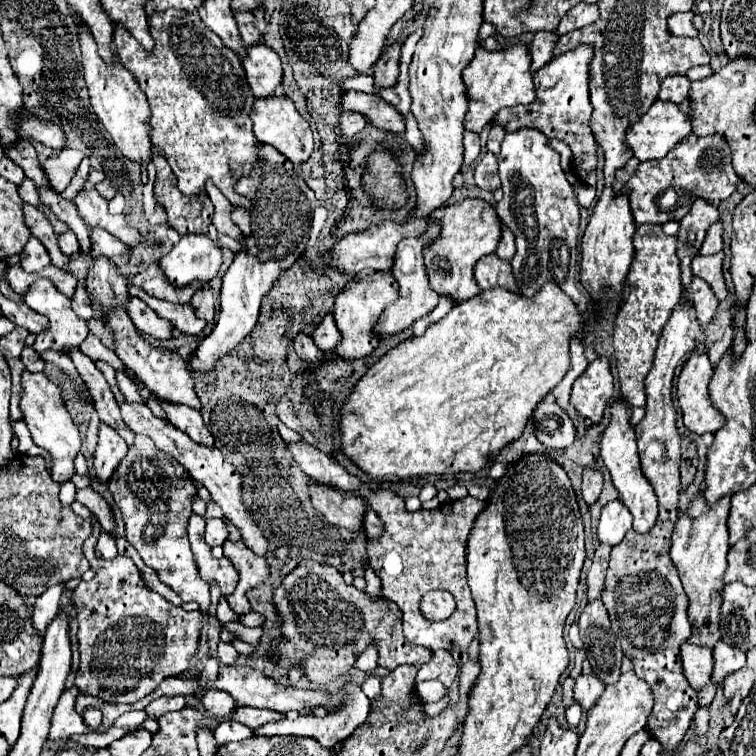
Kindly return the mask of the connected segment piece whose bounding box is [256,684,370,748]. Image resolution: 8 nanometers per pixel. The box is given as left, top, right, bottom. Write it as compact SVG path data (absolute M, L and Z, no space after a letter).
M346 684L346 690L348 690L348 700L344 704L344 708L328 714L326 718L314 718L314 716L298 716L298 720L288 720L288 718L282 718L280 722L270 722L270 724L264 724L262 728L256 730L256 734L264 734L264 736L274 736L274 734L298 734L298 736L308 736L308 738L314 738L320 746L324 748L334 748L342 738L348 738L358 726L364 724L368 712L370 712L370 700L364 696L364 692L360 690L360 686L356 684Z

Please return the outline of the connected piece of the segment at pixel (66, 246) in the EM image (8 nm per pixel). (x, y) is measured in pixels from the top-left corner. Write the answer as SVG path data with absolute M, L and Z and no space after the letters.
M62 232L62 234L58 234L58 246L60 246L60 250L62 250L66 256L72 256L72 254L76 254L76 252L80 250L78 238L76 238L72 232Z

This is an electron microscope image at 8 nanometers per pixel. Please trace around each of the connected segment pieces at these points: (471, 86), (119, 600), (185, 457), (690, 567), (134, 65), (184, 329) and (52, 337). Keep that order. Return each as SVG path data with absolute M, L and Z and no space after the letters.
M512 44L500 52L488 52L484 48L476 50L472 62L462 72L462 80L464 80L466 96L468 96L466 130L480 134L482 128L490 124L494 114L498 114L502 108L530 104L534 100L534 82L530 74L530 62L532 62L530 52L520 44Z
M96 534L84 542L84 556L92 564L96 576L90 582L78 584L72 592L80 646L80 670L76 672L74 686L80 694L92 694L104 698L110 704L134 704L150 694L164 678L180 676L190 668L190 660L198 654L204 614L176 608L172 602L164 600L144 584L136 564L130 558L116 556L112 560L100 560L94 554L94 546Z
M122 402L120 404L120 410L122 410L122 418L126 422L126 426L136 432L136 434L144 434L148 438L154 440L154 444L164 450L166 454L172 454L172 458L176 458L188 472L192 478L196 478L200 484L204 484L208 488L208 492L212 494L212 500L216 504L220 504L220 508L224 510L224 516L228 520L232 520L240 532L242 532L242 538L246 542L246 546L256 552L258 556L266 556L266 550L268 550L268 542L266 538L262 536L262 530L256 526L256 522L252 520L252 516L248 514L248 510L244 508L242 500L240 500L240 494L242 494L242 488L240 488L240 474L236 472L236 468L226 462L226 458L222 456L222 452L218 448L208 448L204 444L196 444L186 432L174 428L170 422L158 418L152 414L152 410L142 404L142 402Z
M700 492L694 498L690 510L686 514L680 514L680 520L676 522L670 558L690 598L690 606L688 606L688 618L692 624L692 636L688 638L690 644L714 646L720 640L720 590L724 586L722 582L724 572L728 568L728 562L726 562L728 512L730 512L730 496L718 500L714 506L708 506L704 502L704 494Z
M166 10L160 14L148 16L148 26L150 34L154 38L154 48L152 52L146 52L140 42L136 42L132 36L126 34L124 26L116 26L116 42L112 44L118 58L122 64L134 72L140 88L146 92L148 102L150 102L150 140L156 150L160 150L170 168L174 170L178 178L178 188L186 196L204 196L204 182L212 178L212 182L222 190L222 194L230 200L232 206L250 206L250 200L236 194L234 182L240 176L248 176L252 168L256 166L256 154L258 154L258 144L252 132L252 102L254 94L246 82L246 74L242 68L240 58L228 50L208 26L200 20L200 16L194 14L180 14L180 10Z
M128 286L128 294L136 296L140 300L144 300L156 314L160 314L164 320L172 322L176 330L180 330L182 334L190 334L196 336L204 330L206 320L198 318L192 310L190 304L172 304L172 302L164 302L158 298L152 298L148 294L144 294L144 290L140 290L138 286Z
M38 278L34 284L30 284L28 292L24 294L24 302L38 314L44 314L50 320L50 328L46 332L42 332L40 336L36 336L36 344L34 350L36 352L44 352L44 350L70 350L70 348L78 348L84 338L88 336L88 326L84 320L80 320L74 310L70 308L70 298L64 296L62 292L56 290L56 286L52 284L52 280L48 278Z

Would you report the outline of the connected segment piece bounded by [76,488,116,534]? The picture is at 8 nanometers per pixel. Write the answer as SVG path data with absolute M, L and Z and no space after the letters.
M84 488L84 490L78 490L76 494L76 500L82 502L84 506L88 506L92 510L92 514L100 520L102 524L102 530L104 532L114 532L116 530L116 520L114 520L114 512L110 508L110 504L98 494L94 492L92 488Z

